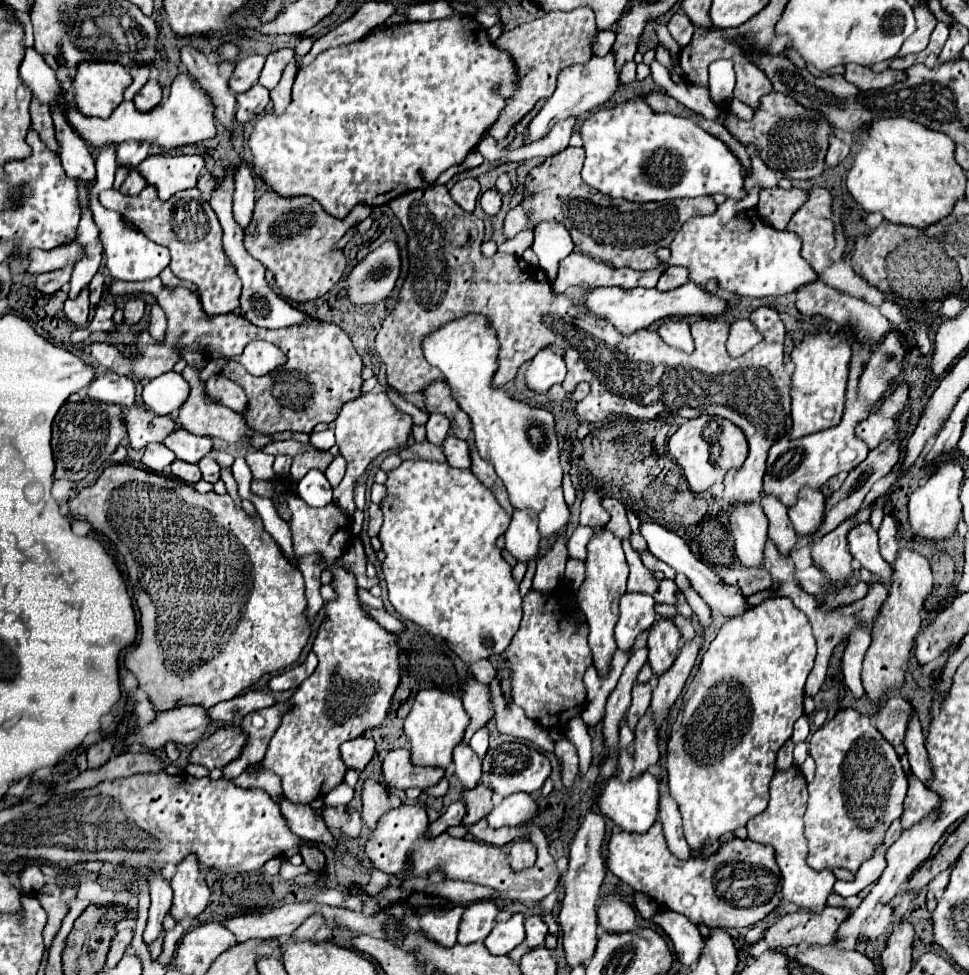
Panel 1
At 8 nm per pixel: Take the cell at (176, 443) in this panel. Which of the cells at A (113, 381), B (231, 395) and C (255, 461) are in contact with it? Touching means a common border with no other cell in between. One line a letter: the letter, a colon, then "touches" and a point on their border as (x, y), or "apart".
A: apart
B: apart
C: apart

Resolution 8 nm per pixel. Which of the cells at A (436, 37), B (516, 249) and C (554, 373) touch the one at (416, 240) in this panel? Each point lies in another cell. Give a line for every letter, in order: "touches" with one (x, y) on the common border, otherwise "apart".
A: touches (405, 192)
B: touches (510, 253)
C: touches (566, 368)

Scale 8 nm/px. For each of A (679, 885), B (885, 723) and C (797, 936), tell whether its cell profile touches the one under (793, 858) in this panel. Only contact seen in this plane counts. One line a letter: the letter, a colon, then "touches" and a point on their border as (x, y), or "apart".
A: touches (775, 858)
B: apart
C: touches (811, 911)

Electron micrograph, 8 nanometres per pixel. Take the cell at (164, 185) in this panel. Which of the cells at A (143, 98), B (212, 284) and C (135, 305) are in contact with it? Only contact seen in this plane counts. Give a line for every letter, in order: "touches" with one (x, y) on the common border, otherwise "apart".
A: apart
B: touches (171, 195)
C: apart

